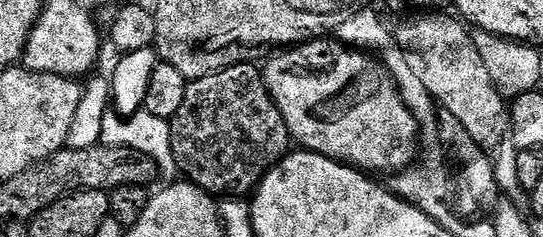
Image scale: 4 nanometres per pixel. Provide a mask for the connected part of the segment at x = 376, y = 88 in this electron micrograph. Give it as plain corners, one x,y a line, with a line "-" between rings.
326,40
291,45
264,66
266,90
280,108
291,139
311,154
322,154
363,172
401,172
415,165
420,127
404,104
394,77
375,55
337,40
322,41

